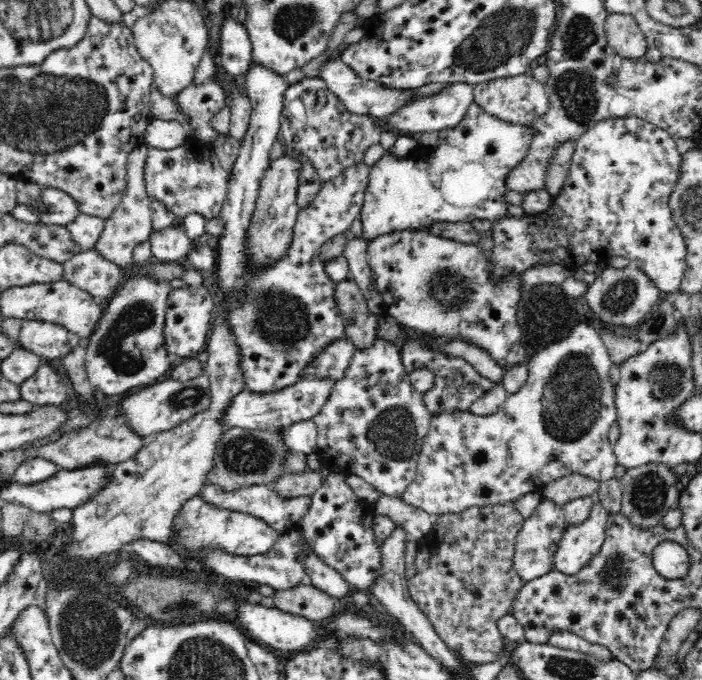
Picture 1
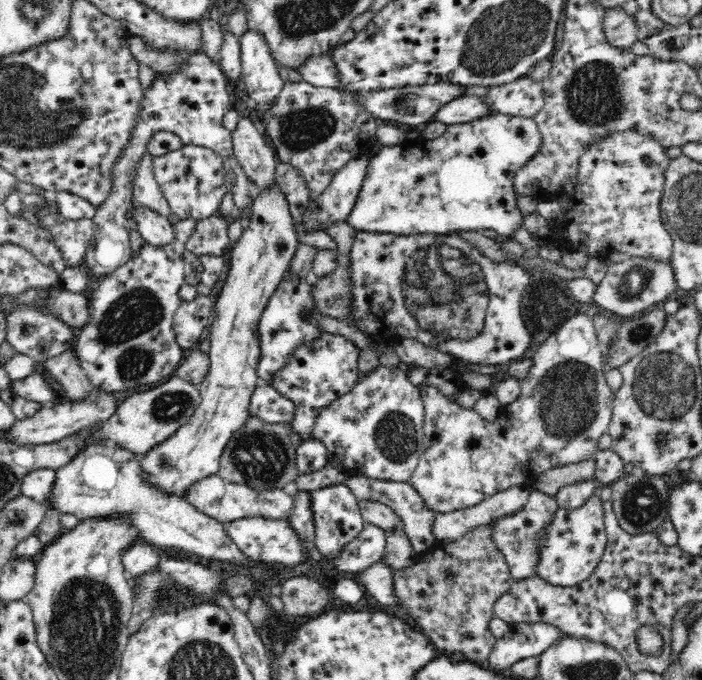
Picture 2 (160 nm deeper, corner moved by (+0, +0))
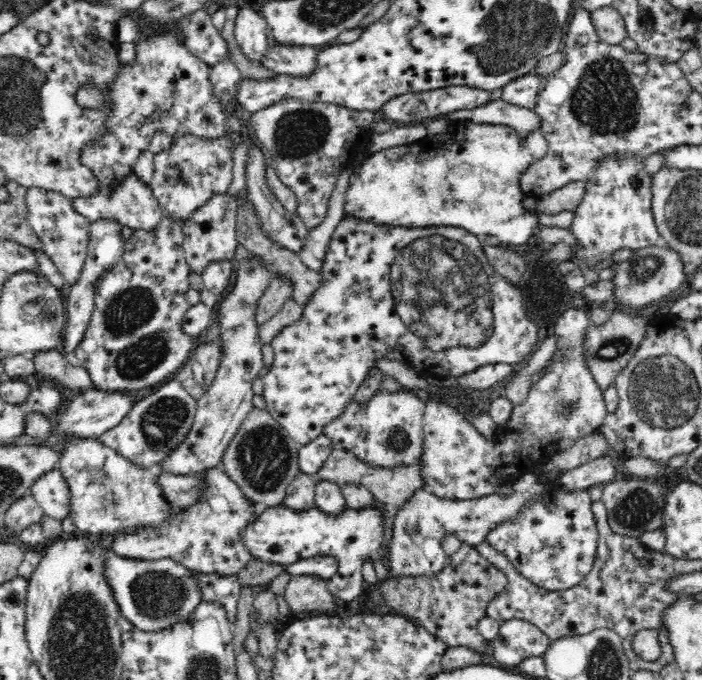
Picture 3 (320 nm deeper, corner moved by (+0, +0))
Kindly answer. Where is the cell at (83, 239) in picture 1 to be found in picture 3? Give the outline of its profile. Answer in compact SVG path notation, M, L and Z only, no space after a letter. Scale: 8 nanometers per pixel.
M38 187L27 188L25 205L29 226L43 245L44 252L66 279L67 286L74 285L82 275L86 262L92 222L76 212L72 197L64 196L56 191Z

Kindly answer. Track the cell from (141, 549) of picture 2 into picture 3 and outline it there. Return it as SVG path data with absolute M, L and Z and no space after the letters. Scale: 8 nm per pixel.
M216 466L216 467L212 467L212 468L208 468L206 470L202 470L201 472L196 473L196 475L198 475L198 479L200 479L200 485L202 485L202 490L201 490L201 494L200 494L200 499L197 500L197 502L194 502L191 506L188 507L180 507L180 508L176 508L174 509L174 507L171 506L171 508L168 510L168 512L166 512L166 518L164 518L164 522L160 522L160 524L152 524L152 526L148 526L148 529L143 529L140 525L140 528L130 528L130 530L118 530L118 532L113 534L113 541L112 541L112 545L111 545L111 549L118 555L123 556L124 558L139 558L140 560L156 560L158 558L171 558L172 560L175 560L176 562L179 562L180 564L182 564L182 566L185 566L186 568L189 568L192 571L196 571L198 573L204 573L204 574L218 574L218 575L237 575L240 570L242 570L253 558L253 554L250 554L250 551L247 549L247 546L244 544L243 538L242 538L242 533L243 530L247 527L250 526L252 524L254 524L256 522L256 519L259 517L260 513L261 513L261 509L262 507L258 507L256 504L254 504L254 502L252 502L251 499L248 499L245 494L243 493L243 490L238 486L238 484L236 484L236 482L234 482L227 474L226 471L221 468L220 466Z

